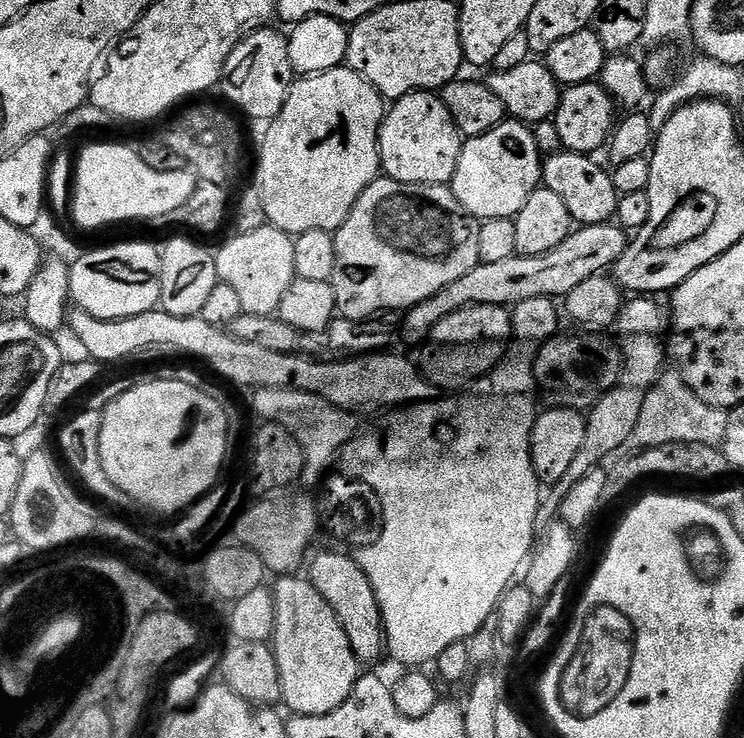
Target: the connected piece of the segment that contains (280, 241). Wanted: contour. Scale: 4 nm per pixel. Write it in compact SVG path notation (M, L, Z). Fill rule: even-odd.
M267 222L240 231L244 232L230 237L220 249L215 249L217 277L238 293L242 312L273 315L279 309L280 296L289 280L296 276L293 237Z

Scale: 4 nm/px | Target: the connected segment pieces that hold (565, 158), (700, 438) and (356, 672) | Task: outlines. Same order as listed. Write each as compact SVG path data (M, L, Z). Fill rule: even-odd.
M552 152L542 164L542 184L566 202L566 210L570 210L573 221L580 226L611 221L621 198L612 181L611 171L607 167L604 169L596 158L582 152Z
M678 374L668 375L661 375L656 385L646 394L646 402L642 402L642 414L638 414L638 426L634 430L632 440L640 443L641 449L657 448L663 444L705 444L711 448L723 445L728 425L728 412L723 408L715 408L702 402L702 398L698 398L698 394L694 394L694 390L690 390L690 386L686 386L686 382Z
M293 574L279 577L275 582L277 584L274 584L272 588L272 597L274 598L276 621L270 647L278 662L283 707L288 707L289 713L298 716L325 716L338 710L338 706L342 706L342 702L350 698L356 681L362 675L362 665L350 646L350 638L346 638L346 630L342 630L342 622L338 622L334 610L326 606L322 594L314 590L309 580Z

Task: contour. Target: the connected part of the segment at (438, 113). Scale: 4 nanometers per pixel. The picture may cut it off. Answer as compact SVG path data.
M421 90L419 92L408 92L400 100L395 101L385 111L384 121L380 123L380 167L383 175L394 178L398 182L406 182L407 184L448 184L451 181L453 174L456 172L458 166L458 158L460 157L460 150L462 147L462 137L458 126L454 122L454 118L450 114L450 110L446 110L443 99L439 95L433 94L428 90Z

